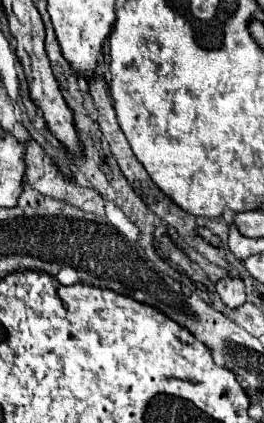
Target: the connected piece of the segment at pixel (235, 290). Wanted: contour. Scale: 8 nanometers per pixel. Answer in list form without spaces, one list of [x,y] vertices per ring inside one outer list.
[[[224,277],[216,283],[216,291],[220,295],[220,299],[224,301],[224,305],[228,305],[230,309],[240,307],[246,301],[246,293],[244,293],[244,281],[238,277]]]

